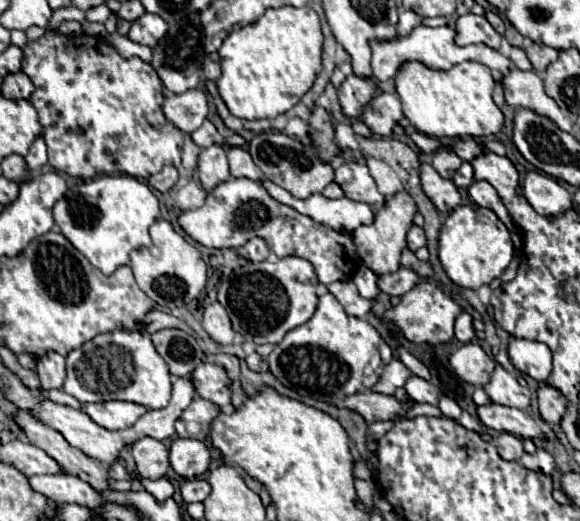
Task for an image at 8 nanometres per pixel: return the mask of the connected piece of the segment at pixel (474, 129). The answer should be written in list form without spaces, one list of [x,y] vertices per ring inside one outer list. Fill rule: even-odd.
[[[407,62],[395,76],[397,94],[403,104],[403,114],[423,134],[435,138],[485,138],[497,134],[503,126],[503,112],[495,106],[491,94],[495,80],[491,70],[479,62],[463,62],[447,72],[431,70],[421,62]]]

